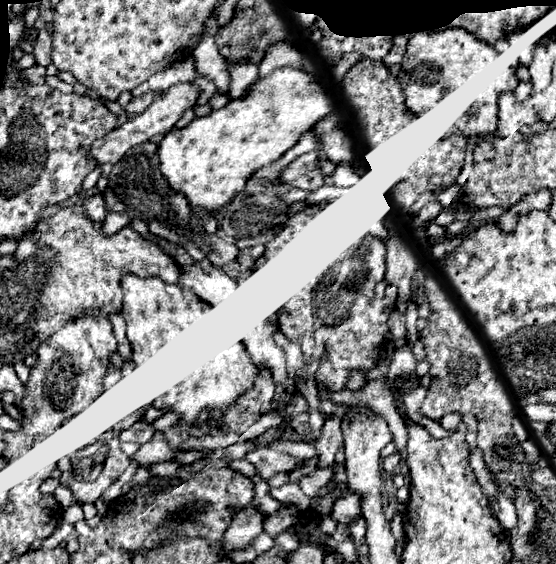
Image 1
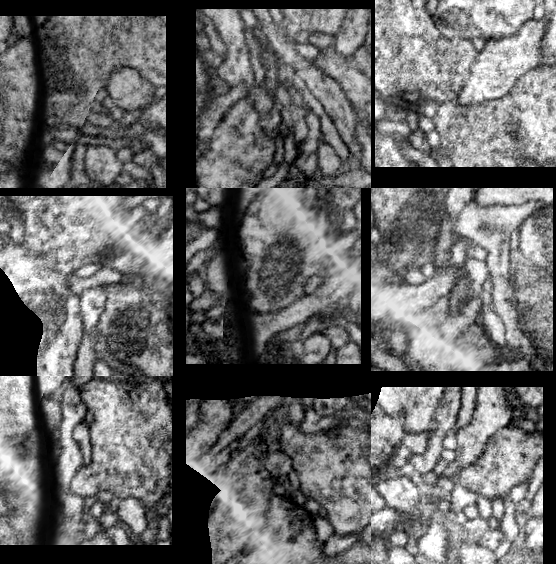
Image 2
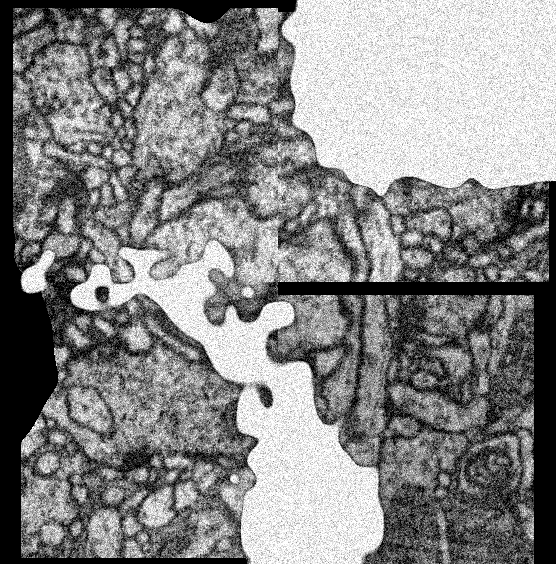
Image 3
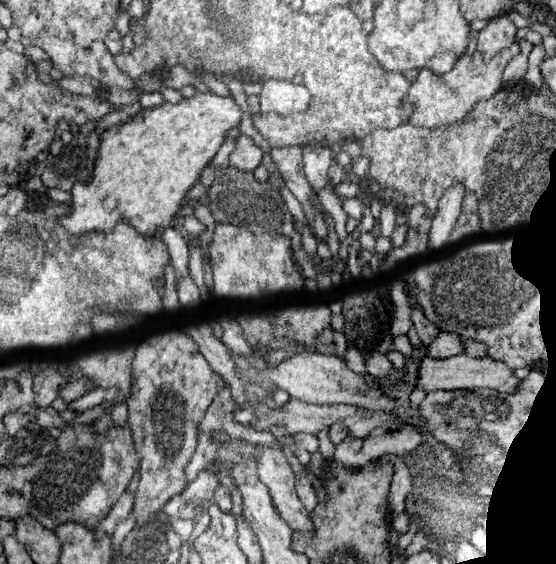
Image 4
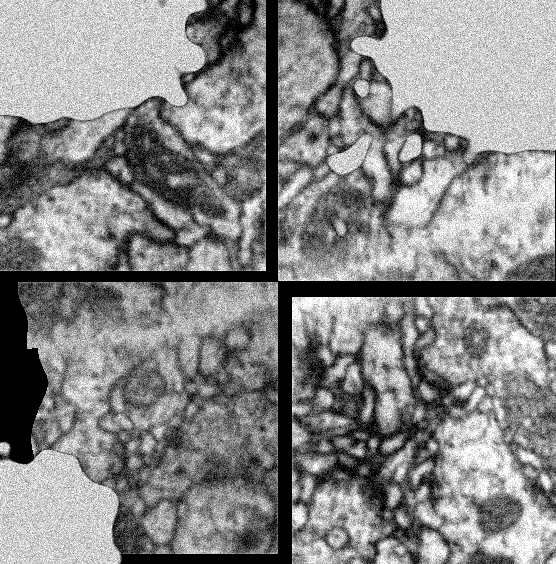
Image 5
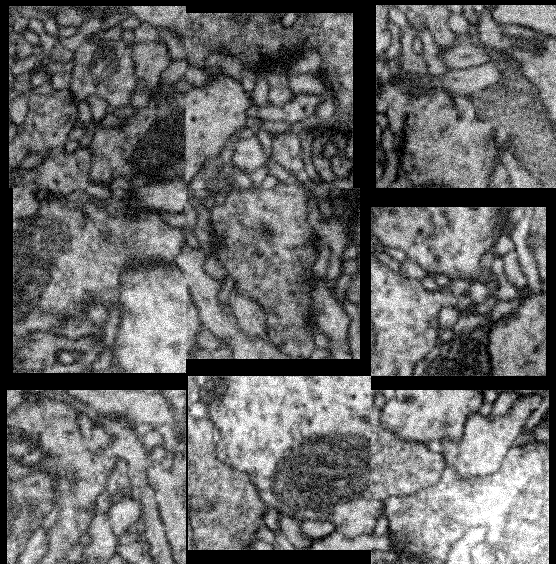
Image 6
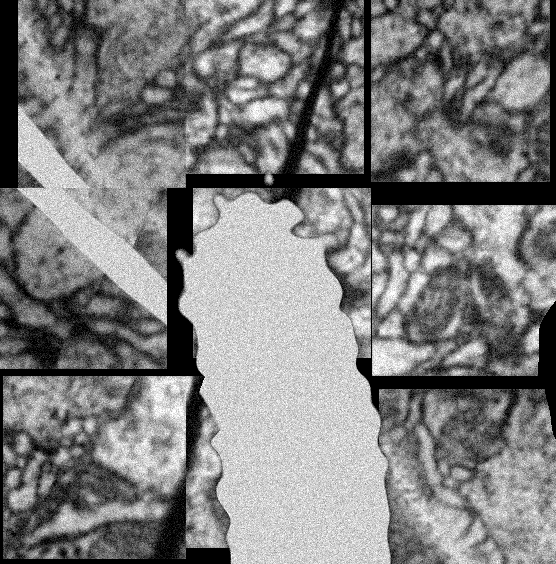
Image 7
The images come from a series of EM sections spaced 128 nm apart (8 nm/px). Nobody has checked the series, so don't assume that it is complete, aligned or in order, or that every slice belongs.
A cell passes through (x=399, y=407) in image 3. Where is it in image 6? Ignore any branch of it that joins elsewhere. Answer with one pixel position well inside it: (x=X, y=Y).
(x=548, y=12)

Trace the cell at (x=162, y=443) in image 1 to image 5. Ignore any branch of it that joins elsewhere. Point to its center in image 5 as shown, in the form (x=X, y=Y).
(x=212, y=354)

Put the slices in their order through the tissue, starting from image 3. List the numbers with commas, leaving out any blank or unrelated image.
3, 7, 2, 4, 6, 1, 5

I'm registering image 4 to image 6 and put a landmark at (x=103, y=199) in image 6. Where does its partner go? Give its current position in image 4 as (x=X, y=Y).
(x=66, y=210)

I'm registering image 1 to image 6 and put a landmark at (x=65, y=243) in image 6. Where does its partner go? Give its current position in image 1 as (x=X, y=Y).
(x=77, y=267)

